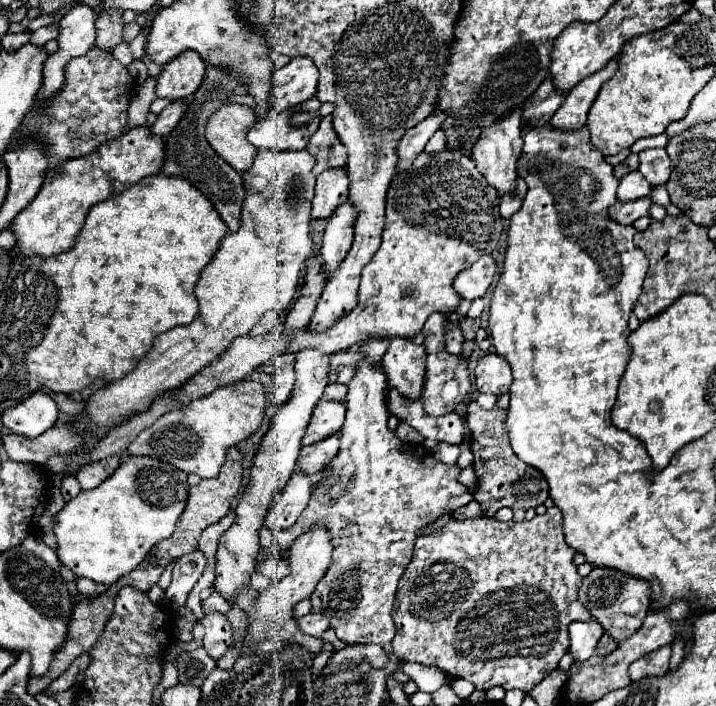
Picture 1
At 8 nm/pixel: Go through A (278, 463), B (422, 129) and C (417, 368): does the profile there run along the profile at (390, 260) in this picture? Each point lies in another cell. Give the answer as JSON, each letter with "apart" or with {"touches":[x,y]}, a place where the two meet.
{"A":{"touches":[314,348]},"B":{"touches":[412,166]},"C":{"touches":[400,338]}}

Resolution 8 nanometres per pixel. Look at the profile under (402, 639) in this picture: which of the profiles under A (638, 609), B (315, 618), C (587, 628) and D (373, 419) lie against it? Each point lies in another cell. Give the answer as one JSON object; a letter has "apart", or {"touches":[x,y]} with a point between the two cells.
{"A":{"touches":[581,600]},"B":"apart","C":{"touches":[569,633]},"D":{"touches":[397,589]}}

